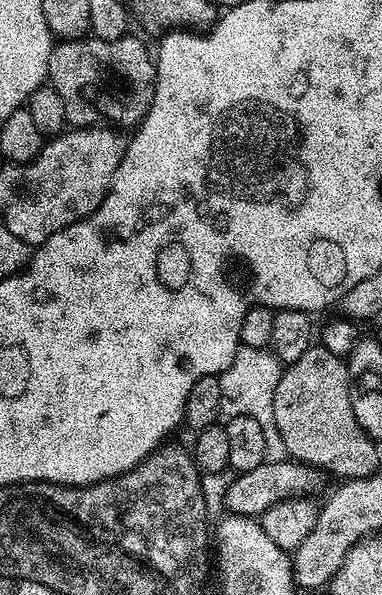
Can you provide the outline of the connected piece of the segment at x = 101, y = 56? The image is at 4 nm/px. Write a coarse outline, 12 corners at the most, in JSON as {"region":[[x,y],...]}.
{"region":[[128,33],[65,39],[47,78],[72,128],[134,129],[155,61]]}

